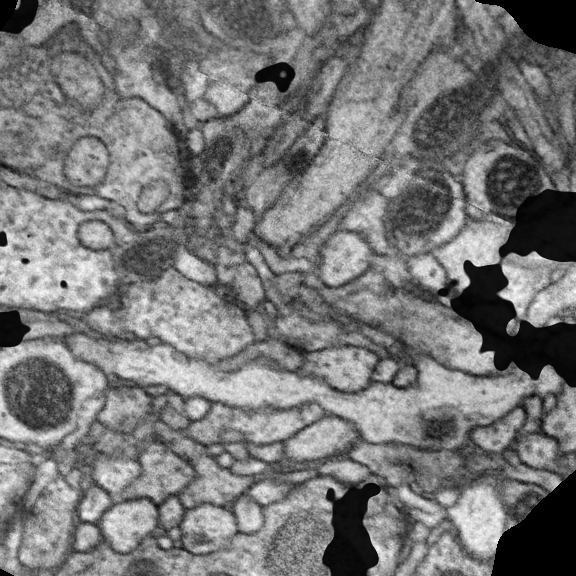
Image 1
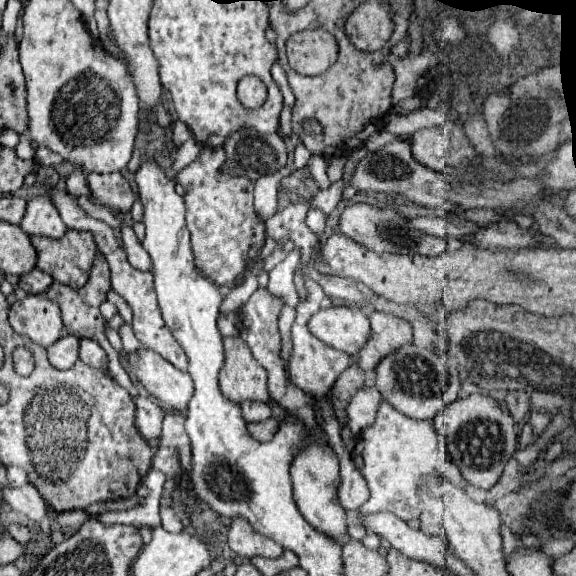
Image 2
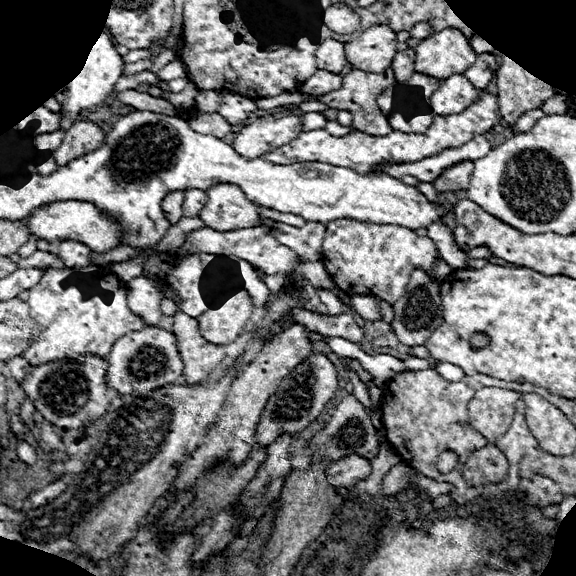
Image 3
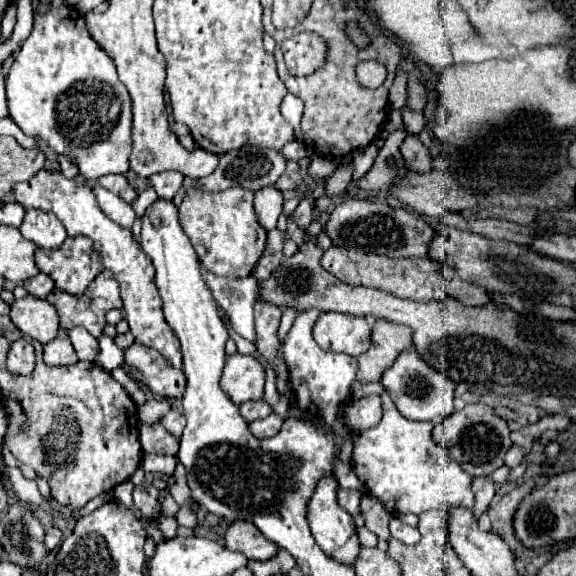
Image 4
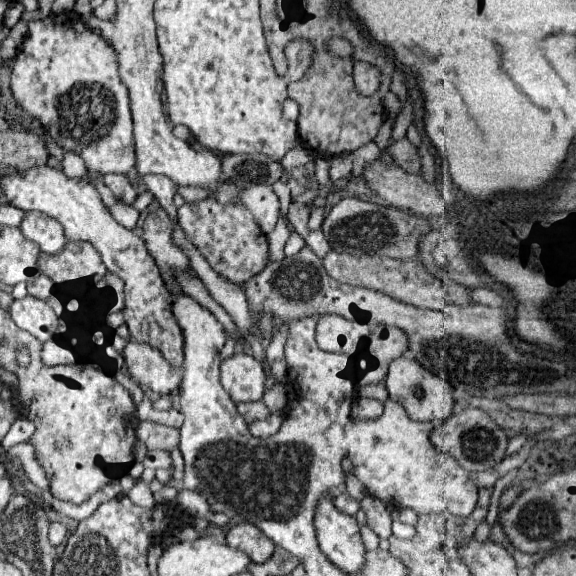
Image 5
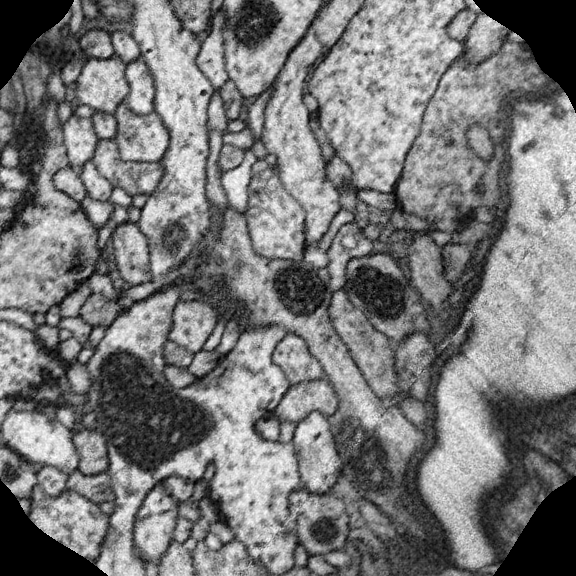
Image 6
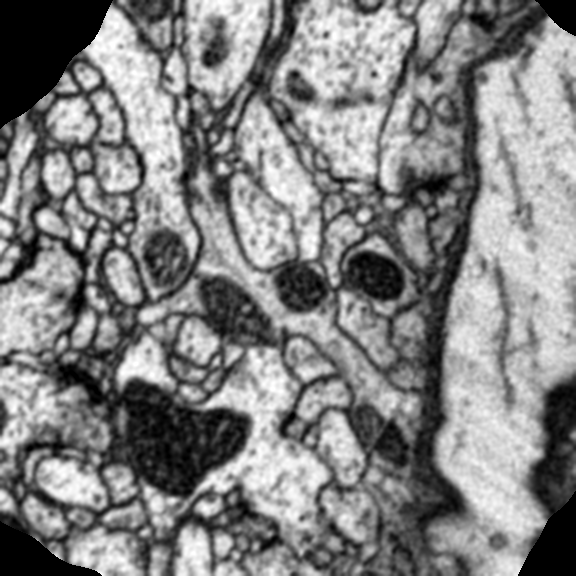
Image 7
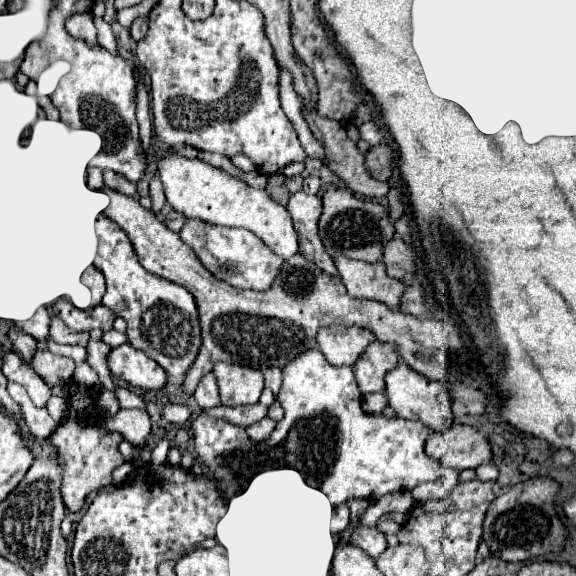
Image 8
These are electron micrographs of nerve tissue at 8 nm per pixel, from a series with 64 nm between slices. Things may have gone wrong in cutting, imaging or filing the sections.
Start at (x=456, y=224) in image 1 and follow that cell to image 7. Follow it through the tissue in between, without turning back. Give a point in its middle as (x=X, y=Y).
(x=338, y=446)

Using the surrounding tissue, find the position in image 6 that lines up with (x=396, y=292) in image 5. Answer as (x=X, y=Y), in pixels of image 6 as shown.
(x=366, y=363)

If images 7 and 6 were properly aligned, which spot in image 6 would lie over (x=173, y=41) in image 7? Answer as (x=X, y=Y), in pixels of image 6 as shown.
(x=214, y=26)

